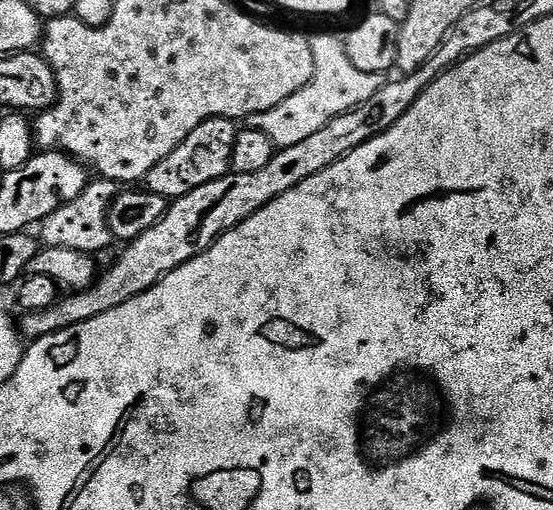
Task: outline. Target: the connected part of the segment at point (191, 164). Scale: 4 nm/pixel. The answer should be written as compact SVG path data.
M213 117L210 121L200 123L200 127L196 127L196 131L192 131L192 135L188 135L188 139L184 139L184 143L172 151L172 155L160 159L160 163L148 171L144 179L145 188L161 197L173 199L226 176L231 172L232 147L238 131L239 126L229 117Z

